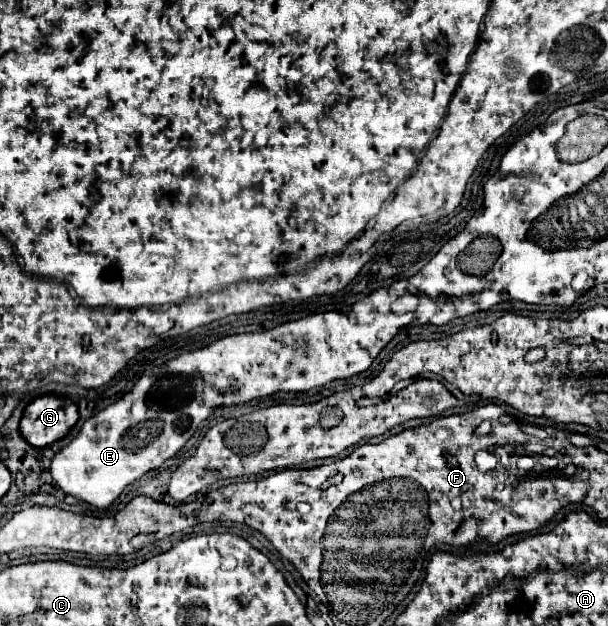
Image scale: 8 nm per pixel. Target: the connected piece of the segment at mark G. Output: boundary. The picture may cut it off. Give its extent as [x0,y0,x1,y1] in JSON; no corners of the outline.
[20,395,78,447]

